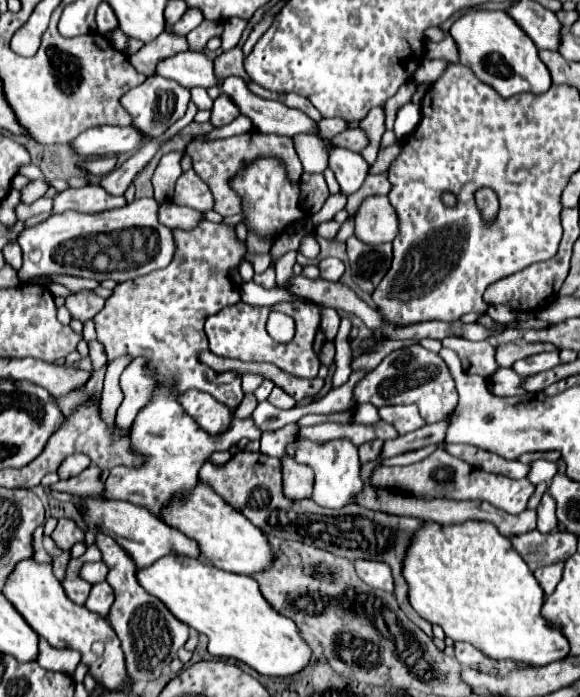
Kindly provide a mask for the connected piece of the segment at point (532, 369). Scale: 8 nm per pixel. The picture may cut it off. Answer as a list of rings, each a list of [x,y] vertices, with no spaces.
[[[552,351],[552,353],[538,353],[538,355],[532,355],[532,357],[526,357],[526,359],[520,359],[514,363],[514,371],[522,377],[528,377],[528,375],[536,375],[540,371],[548,371],[552,367],[556,367],[560,363],[560,357],[558,357],[558,351]]]

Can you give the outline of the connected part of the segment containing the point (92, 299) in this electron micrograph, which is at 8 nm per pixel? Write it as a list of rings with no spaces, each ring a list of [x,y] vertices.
[[[82,289],[78,293],[72,293],[68,299],[66,299],[66,307],[68,311],[72,313],[74,319],[80,319],[82,323],[90,317],[94,317],[102,307],[104,307],[106,299],[104,297],[98,297],[94,291],[90,289]]]

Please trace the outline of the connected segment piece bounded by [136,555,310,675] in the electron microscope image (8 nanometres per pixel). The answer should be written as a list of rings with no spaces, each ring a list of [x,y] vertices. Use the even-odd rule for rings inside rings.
[[[168,555],[168,557],[158,559],[156,563],[152,563],[146,569],[138,569],[136,579],[150,595],[160,599],[178,621],[186,623],[188,627],[196,629],[198,633],[208,635],[210,655],[214,655],[214,657],[238,659],[262,675],[292,675],[292,673],[302,671],[310,661],[310,647],[298,635],[294,621],[278,615],[272,607],[268,607],[268,601],[264,601],[264,597],[258,589],[258,583],[248,575],[220,571],[220,569],[212,567],[210,563],[198,561],[194,557]]]

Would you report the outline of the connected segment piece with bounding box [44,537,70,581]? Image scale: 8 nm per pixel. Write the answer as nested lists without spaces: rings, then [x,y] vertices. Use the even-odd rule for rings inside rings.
[[[44,537],[44,547],[46,547],[46,551],[52,555],[52,565],[54,565],[54,575],[56,575],[56,579],[58,579],[58,581],[64,581],[64,571],[66,571],[66,567],[68,567],[70,553],[68,553],[68,551],[60,551],[50,537]]]

